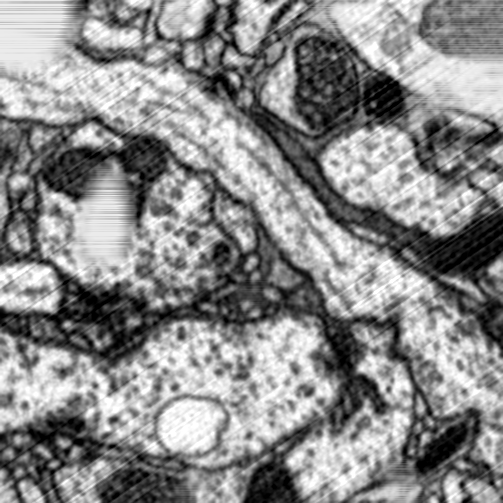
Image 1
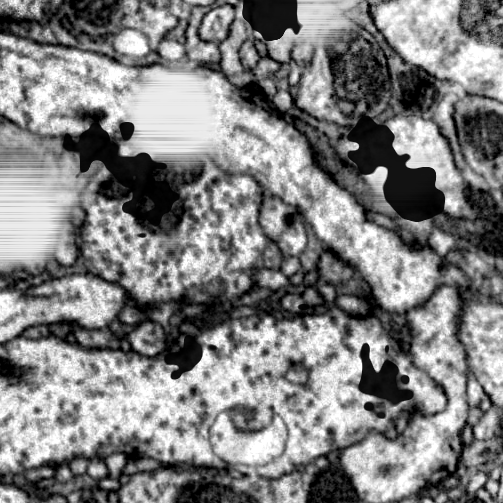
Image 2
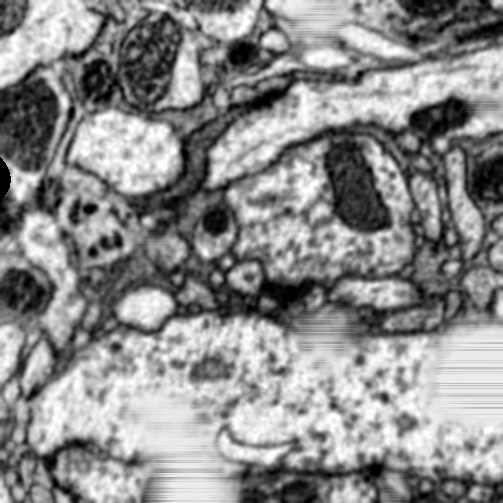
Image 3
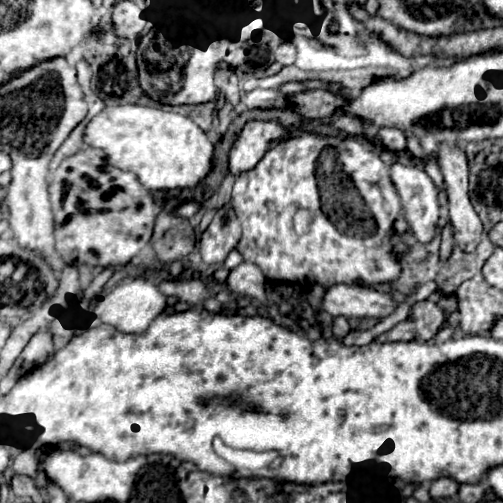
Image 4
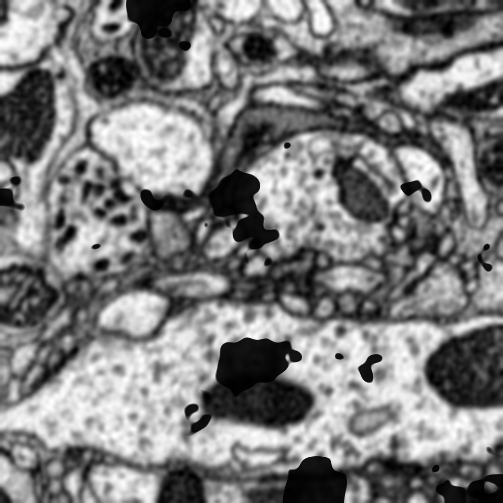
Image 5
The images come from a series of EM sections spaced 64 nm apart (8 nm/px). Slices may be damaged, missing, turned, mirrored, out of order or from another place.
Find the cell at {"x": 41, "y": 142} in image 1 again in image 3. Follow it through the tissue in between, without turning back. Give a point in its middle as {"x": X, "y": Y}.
{"x": 407, "y": 141}

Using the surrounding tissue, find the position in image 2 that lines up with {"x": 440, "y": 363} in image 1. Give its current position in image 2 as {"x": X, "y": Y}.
{"x": 493, "y": 355}

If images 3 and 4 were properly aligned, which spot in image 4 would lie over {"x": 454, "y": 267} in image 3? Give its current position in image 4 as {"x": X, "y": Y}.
{"x": 445, "y": 281}

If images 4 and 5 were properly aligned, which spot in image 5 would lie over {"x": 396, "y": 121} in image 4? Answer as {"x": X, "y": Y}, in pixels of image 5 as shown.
{"x": 396, "y": 112}

